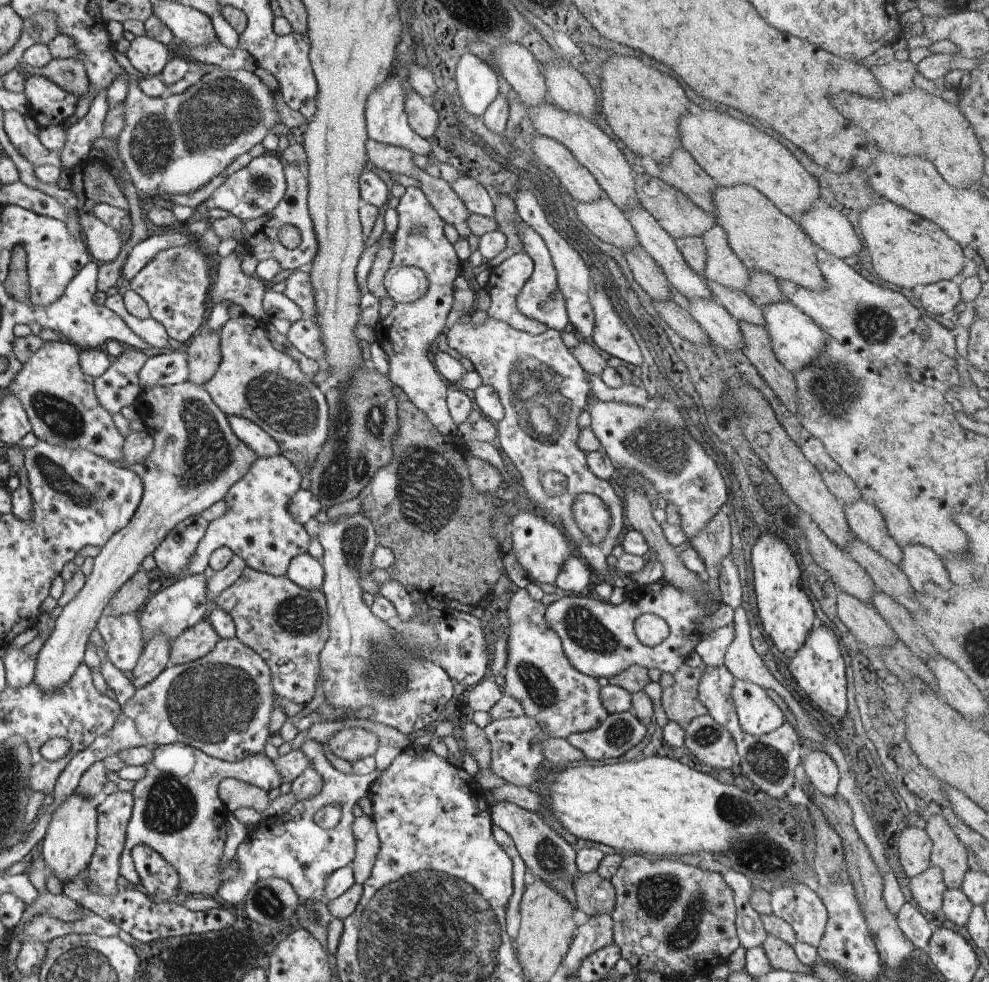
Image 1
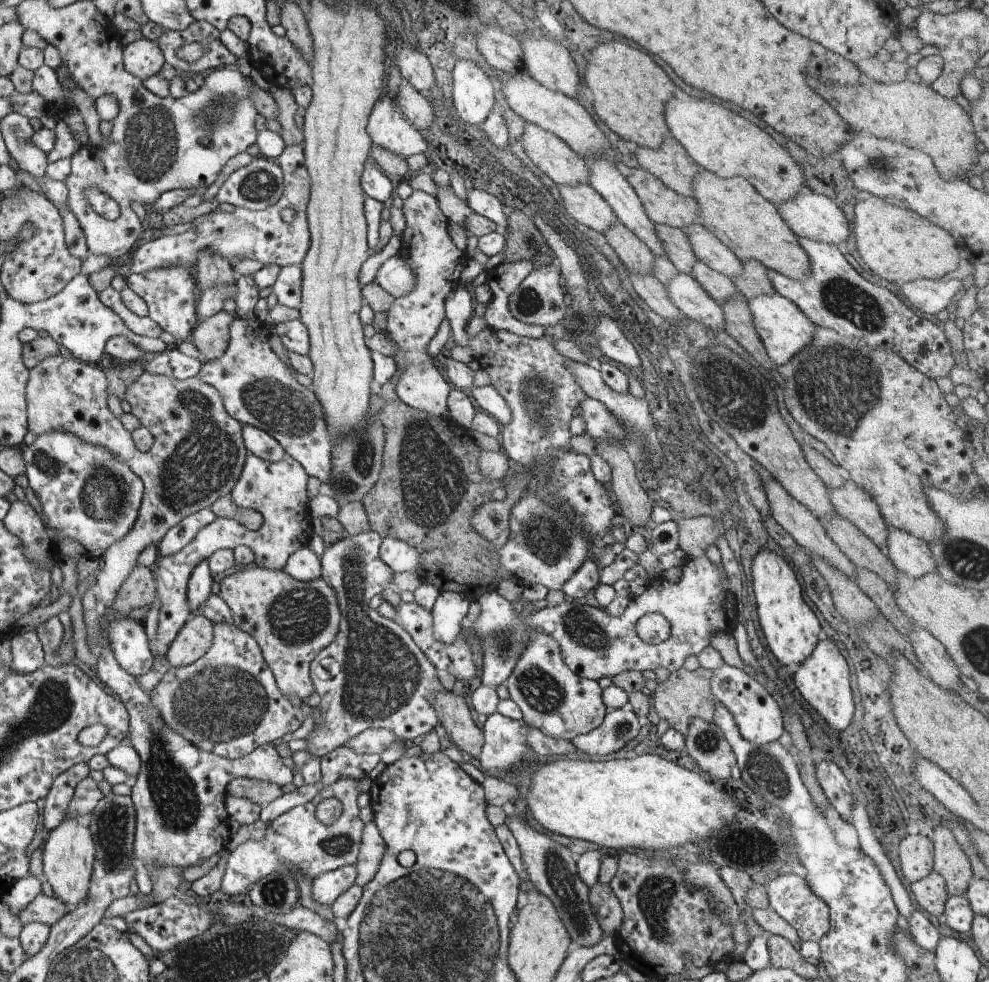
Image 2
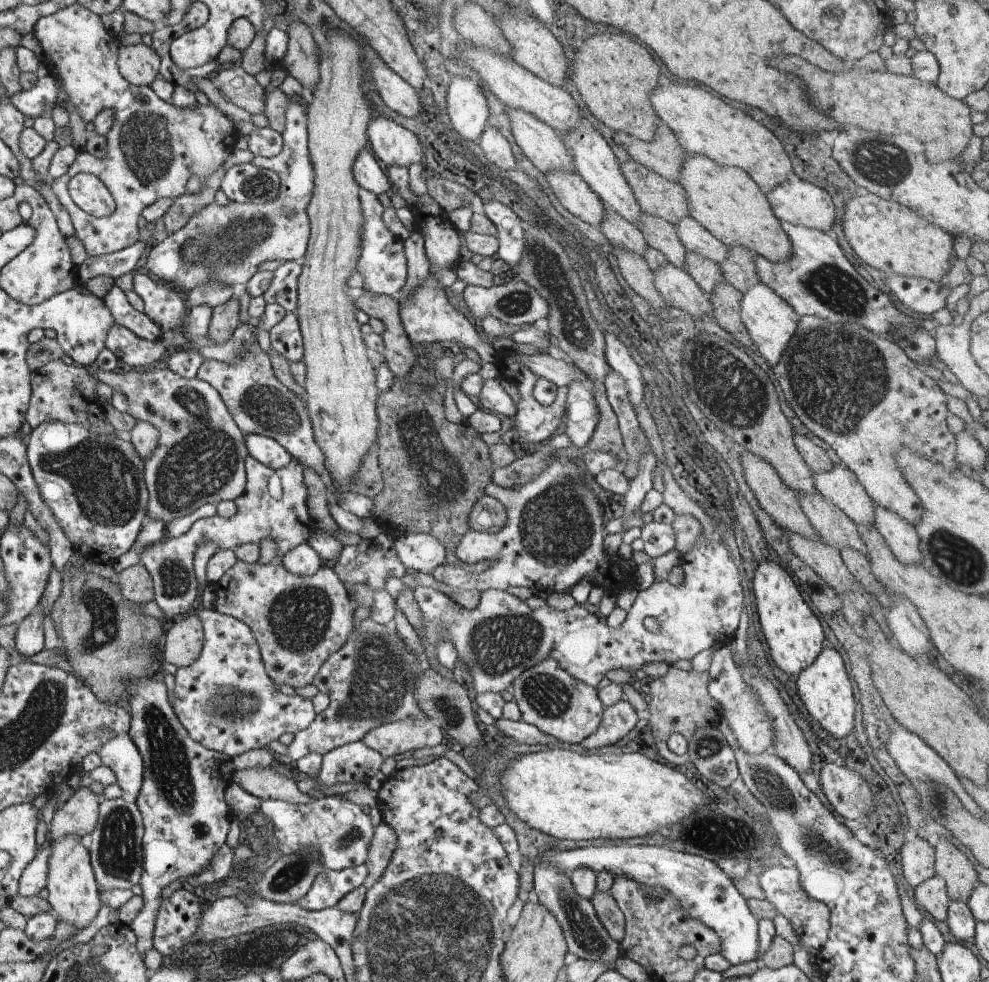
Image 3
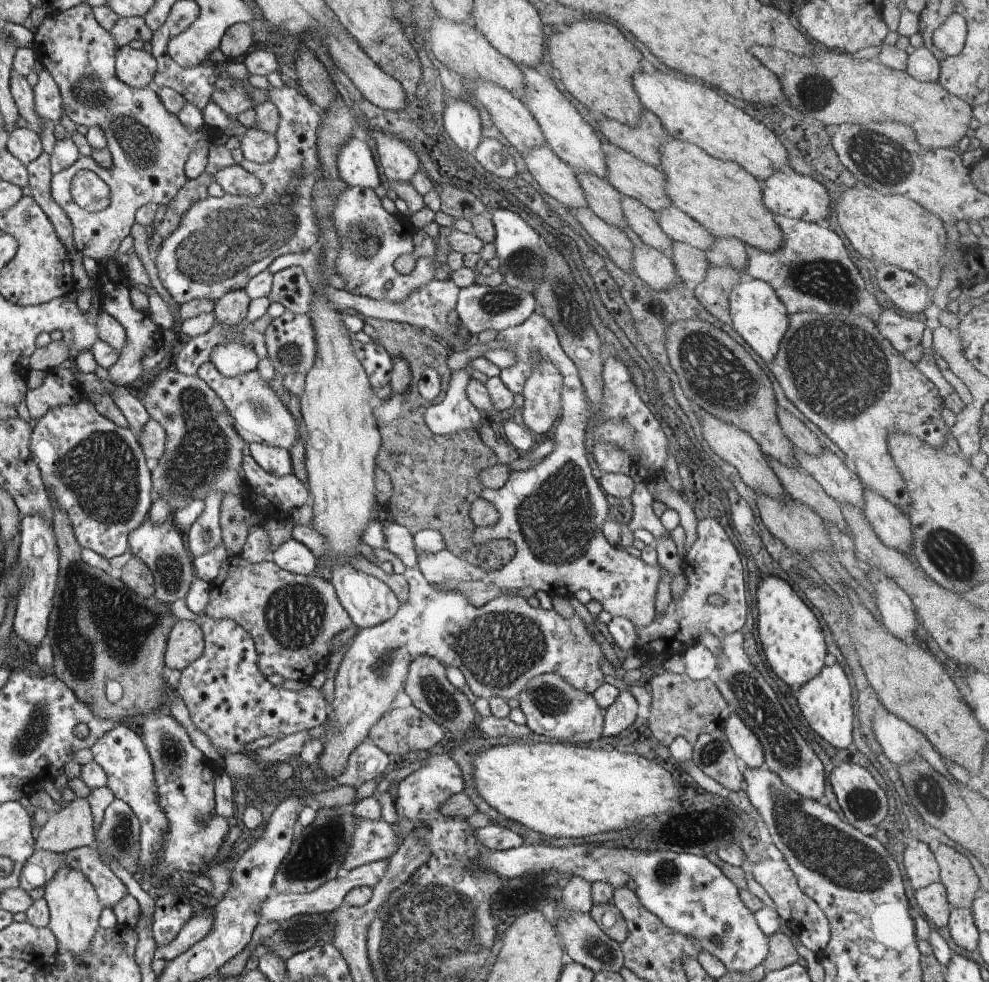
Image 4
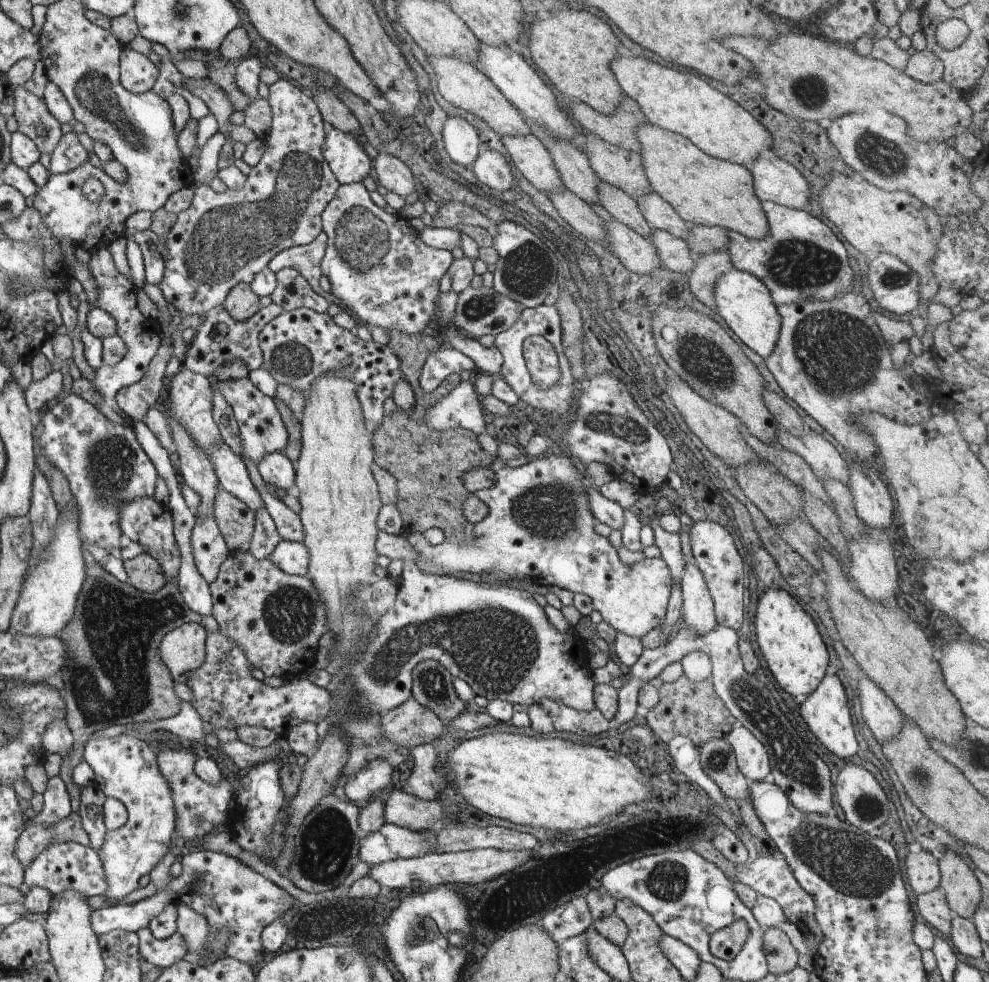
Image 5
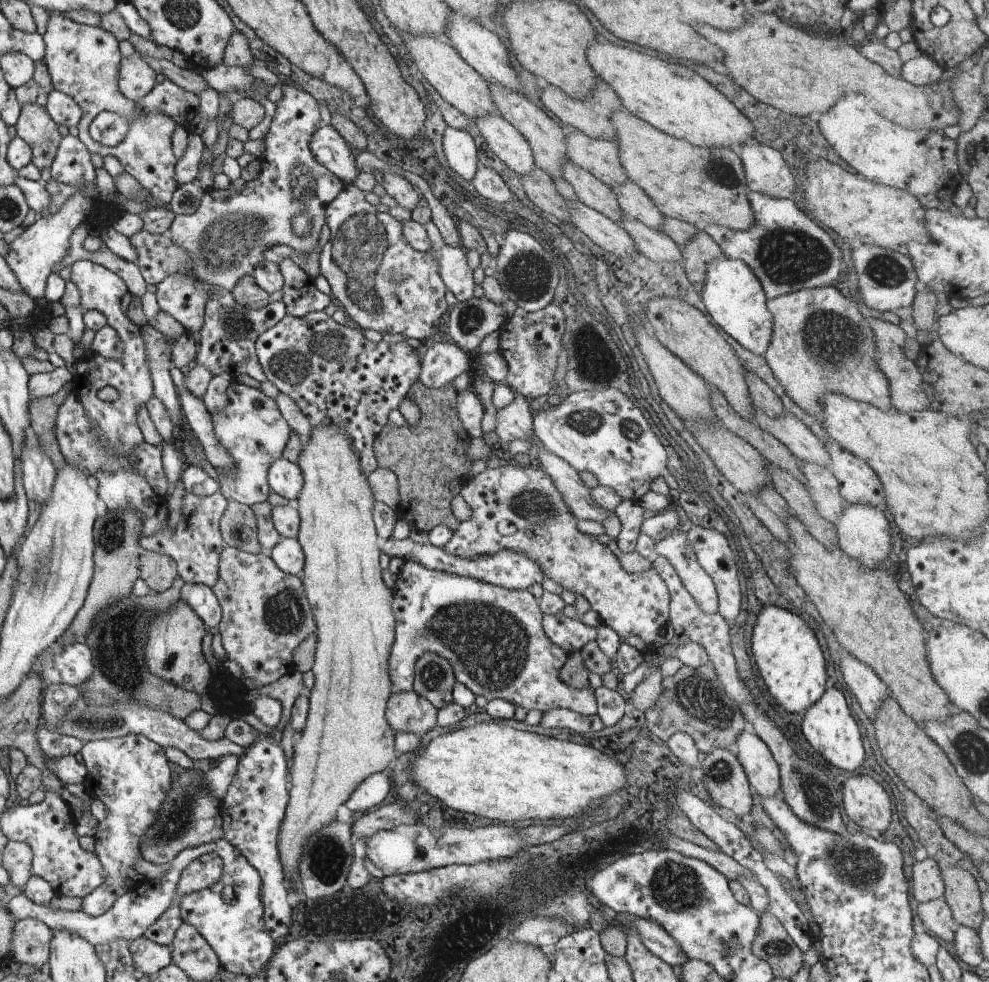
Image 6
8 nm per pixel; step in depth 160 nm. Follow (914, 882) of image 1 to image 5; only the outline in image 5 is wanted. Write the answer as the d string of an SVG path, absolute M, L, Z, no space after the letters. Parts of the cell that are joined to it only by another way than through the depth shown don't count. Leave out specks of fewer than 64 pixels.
M942 888L918 895L916 908L929 927L936 928L942 934L950 933L954 913Z

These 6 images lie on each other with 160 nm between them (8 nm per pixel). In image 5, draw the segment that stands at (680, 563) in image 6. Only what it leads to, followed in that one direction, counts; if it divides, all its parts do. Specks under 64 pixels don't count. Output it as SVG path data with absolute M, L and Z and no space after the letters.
M696 562L685 564L681 591L683 592L682 617L686 620L686 624L696 628L700 633L714 630L717 626L714 600Z

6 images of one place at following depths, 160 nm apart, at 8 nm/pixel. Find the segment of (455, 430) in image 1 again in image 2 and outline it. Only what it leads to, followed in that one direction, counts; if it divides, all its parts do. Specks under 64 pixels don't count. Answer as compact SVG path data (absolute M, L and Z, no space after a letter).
M413 190L413 194L404 200L402 214L406 218L406 228L401 236L402 247L399 254L414 270L416 286L410 294L395 299L387 312L385 333L398 344L400 350L393 358L400 374L396 386L397 397L407 406L447 420L447 397L453 387L432 364L428 345L432 343L440 324L447 317L445 301L450 292L460 284L459 279L466 266L467 256L466 252L456 248L448 234L449 221L442 213L438 198Z

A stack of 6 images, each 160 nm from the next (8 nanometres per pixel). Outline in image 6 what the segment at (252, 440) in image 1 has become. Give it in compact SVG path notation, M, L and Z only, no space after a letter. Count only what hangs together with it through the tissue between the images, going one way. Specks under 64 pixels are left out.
M282 457L274 460L269 468L269 486L272 492L295 503L305 486L305 478L301 472L301 466Z

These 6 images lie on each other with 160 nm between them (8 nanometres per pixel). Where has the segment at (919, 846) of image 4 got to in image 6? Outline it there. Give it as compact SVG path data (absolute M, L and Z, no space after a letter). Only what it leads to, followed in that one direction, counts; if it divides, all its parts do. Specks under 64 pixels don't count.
M928 857L925 860L916 860L912 864L912 894L918 903L930 902L934 899L943 899L945 883L939 868L938 861Z

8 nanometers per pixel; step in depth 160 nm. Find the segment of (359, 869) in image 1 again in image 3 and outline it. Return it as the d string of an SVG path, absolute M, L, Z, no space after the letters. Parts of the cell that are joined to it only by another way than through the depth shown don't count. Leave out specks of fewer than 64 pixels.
M382 822L374 829L368 845L368 852L365 856L367 875L364 886L369 889L378 882L382 876L386 865L390 862L391 856L394 854L397 839L393 828Z

